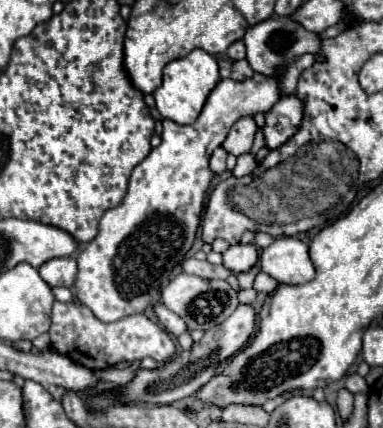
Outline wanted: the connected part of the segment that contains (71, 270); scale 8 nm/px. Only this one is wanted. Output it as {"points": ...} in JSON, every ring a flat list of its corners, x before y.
{"points":[[72,256,66,258,52,258,40,266,40,276,50,286,66,286,72,288,78,274,78,262]]}

